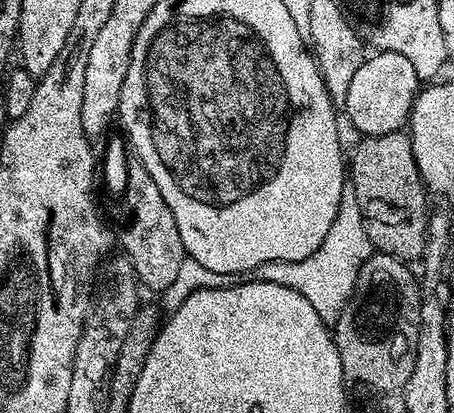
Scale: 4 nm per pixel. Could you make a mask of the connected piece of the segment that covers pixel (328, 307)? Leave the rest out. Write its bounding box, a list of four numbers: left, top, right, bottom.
[254,190,374,322]

